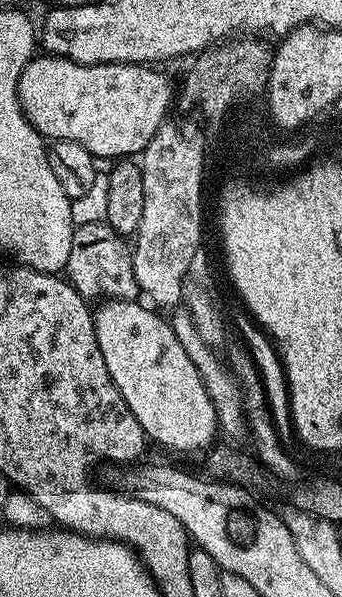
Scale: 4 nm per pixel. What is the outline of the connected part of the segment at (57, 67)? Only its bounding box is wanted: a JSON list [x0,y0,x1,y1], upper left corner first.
[17,54,175,158]

